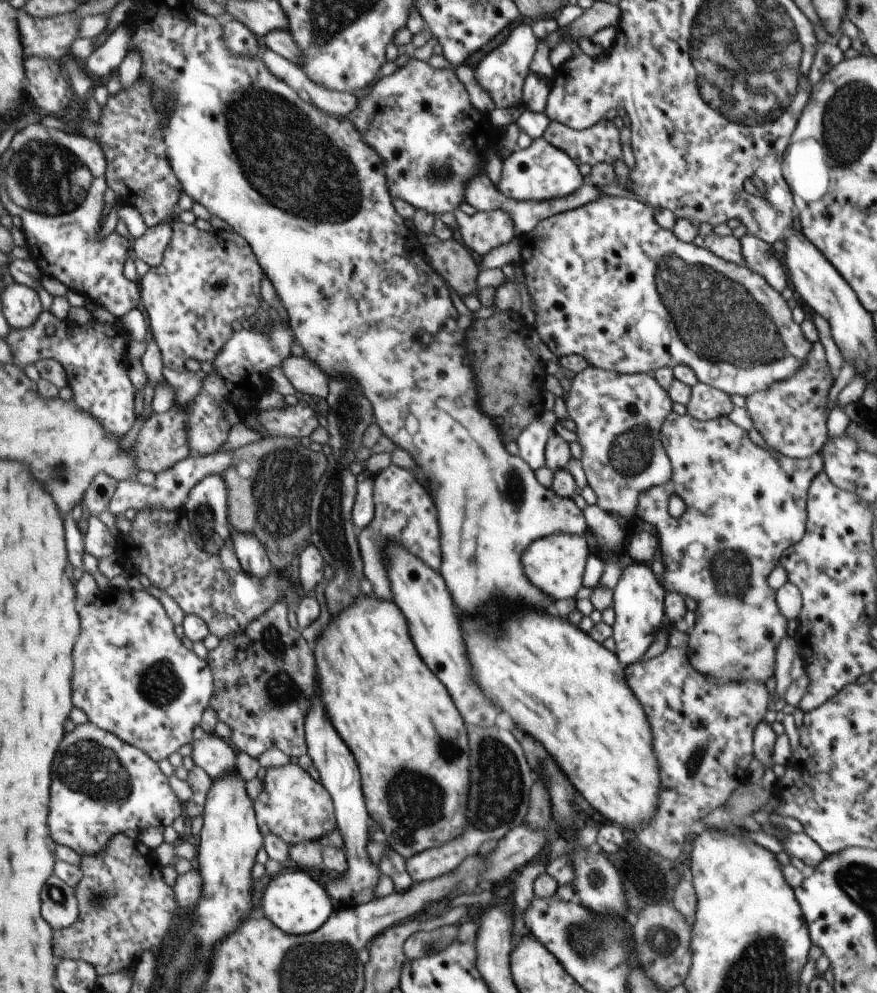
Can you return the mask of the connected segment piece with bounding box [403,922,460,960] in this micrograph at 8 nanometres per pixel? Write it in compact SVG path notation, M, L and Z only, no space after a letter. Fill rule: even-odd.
M460 924L442 925L431 931L416 931L403 944L406 958L410 960L424 958L432 953L438 953L450 946L458 936Z

